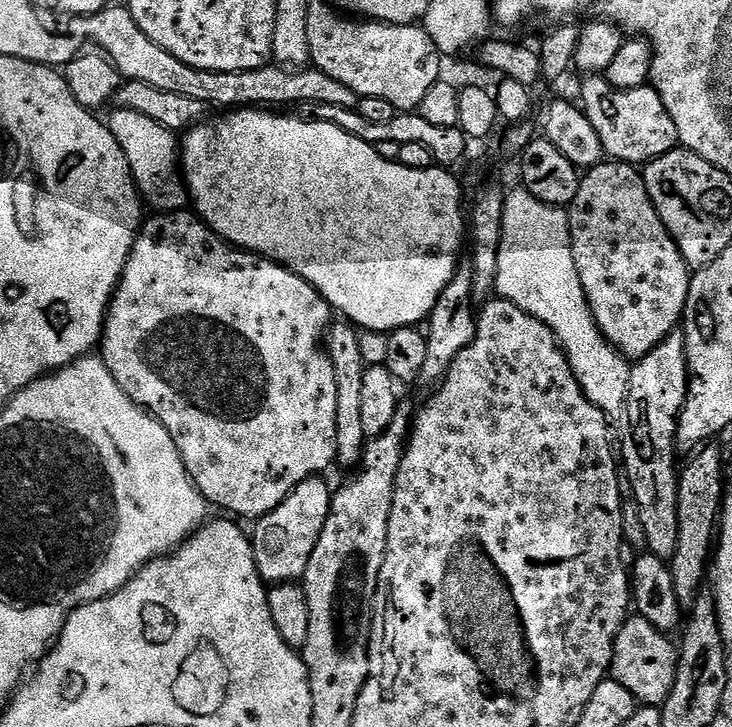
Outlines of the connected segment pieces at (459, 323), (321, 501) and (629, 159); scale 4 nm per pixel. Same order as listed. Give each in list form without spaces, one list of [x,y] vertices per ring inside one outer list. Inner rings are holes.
[[[461,263],[446,288],[442,290],[438,302],[434,302],[434,310],[427,318],[431,331],[426,337],[426,363],[422,366],[422,374],[419,379],[421,385],[439,385],[440,381],[444,379],[444,375],[450,370],[454,358],[458,358],[458,354],[462,354],[462,350],[466,350],[466,346],[470,346],[470,342],[474,342],[478,308],[472,298],[473,284],[474,274],[471,263]]]
[[[309,476],[277,508],[270,510],[270,514],[259,517],[255,521],[256,529],[251,529],[250,532],[252,549],[254,550],[254,562],[258,566],[258,574],[269,585],[275,586],[277,584],[296,582],[303,577],[306,566],[310,562],[310,554],[314,554],[314,546],[318,546],[322,526],[326,526],[326,518],[330,514],[332,493],[333,489],[328,488],[324,478]]]
[[[600,74],[589,75],[585,80],[588,81],[581,86],[579,99],[590,118],[590,126],[594,126],[594,130],[598,130],[598,138],[602,138],[604,155],[609,161],[643,166],[677,147],[678,130],[674,126],[674,118],[670,118],[670,110],[662,106],[662,98],[655,88],[614,88]]]

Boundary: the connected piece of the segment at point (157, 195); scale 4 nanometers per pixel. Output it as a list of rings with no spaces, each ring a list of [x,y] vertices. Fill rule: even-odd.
[[[116,108],[112,120],[107,121],[108,129],[122,146],[126,154],[136,191],[145,205],[153,204],[153,209],[164,212],[182,212],[189,207],[190,197],[178,163],[178,140],[158,122],[146,118],[146,114],[134,114],[134,110]]]

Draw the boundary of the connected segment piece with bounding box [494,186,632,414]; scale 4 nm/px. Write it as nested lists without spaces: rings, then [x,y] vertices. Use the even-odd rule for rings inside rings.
[[[523,186],[509,191],[504,198],[502,242],[498,250],[495,295],[514,302],[526,314],[538,318],[556,335],[556,341],[574,370],[586,398],[605,414],[623,413],[628,402],[632,364],[627,356],[608,343],[582,290],[582,278],[574,266],[568,213],[546,202],[538,202]]]

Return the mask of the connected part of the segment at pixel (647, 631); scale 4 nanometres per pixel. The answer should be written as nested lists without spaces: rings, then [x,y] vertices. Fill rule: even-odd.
[[[639,614],[625,620],[622,630],[616,635],[611,675],[618,683],[622,683],[641,705],[663,705],[664,699],[674,686],[680,658],[677,645],[672,645],[672,639],[669,633],[660,632],[646,617]]]

